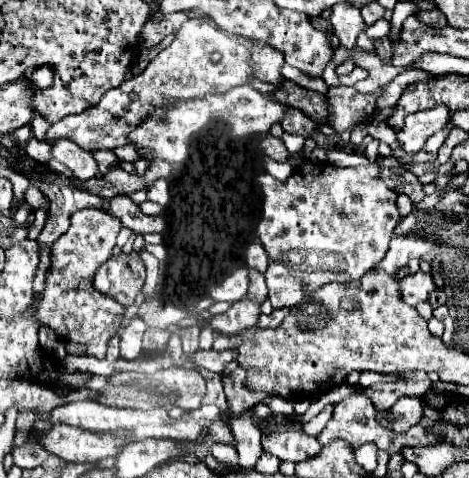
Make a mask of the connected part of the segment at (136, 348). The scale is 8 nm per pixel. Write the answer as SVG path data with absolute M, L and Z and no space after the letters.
M133 320L121 334L121 356L123 358L137 358L141 356L141 338L143 338L143 332L147 330L147 324L143 320Z

